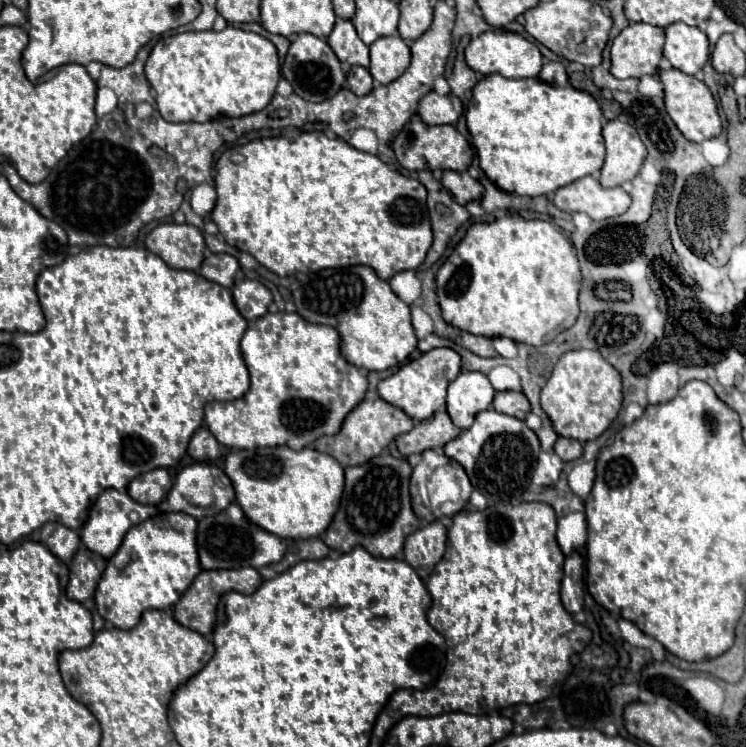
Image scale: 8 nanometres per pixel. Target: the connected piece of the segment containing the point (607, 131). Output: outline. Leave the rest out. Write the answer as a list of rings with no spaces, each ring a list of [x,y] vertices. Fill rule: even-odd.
[[[626,114],[606,122],[602,136],[606,144],[606,160],[600,170],[600,184],[604,188],[614,188],[638,174],[646,158],[646,148],[636,128],[630,126]]]

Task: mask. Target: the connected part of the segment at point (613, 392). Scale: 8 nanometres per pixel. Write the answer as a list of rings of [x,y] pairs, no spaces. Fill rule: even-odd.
[[[570,350],[560,356],[552,376],[542,388],[542,410],[548,414],[558,436],[580,442],[596,440],[616,418],[622,404],[622,382],[614,366],[610,366],[596,350]]]

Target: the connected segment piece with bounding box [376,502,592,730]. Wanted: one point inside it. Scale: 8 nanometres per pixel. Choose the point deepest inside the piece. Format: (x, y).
(495, 595)

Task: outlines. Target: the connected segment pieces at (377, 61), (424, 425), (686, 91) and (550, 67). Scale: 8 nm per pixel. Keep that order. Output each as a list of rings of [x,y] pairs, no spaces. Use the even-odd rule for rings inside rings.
[[[400,36],[378,38],[370,44],[370,74],[380,84],[390,84],[410,64],[410,48]]]
[[[438,410],[430,420],[418,422],[410,432],[400,434],[396,438],[396,446],[402,456],[410,456],[414,452],[424,452],[428,448],[442,448],[448,440],[456,438],[460,428],[452,424],[446,410]]]
[[[676,68],[660,70],[658,76],[660,76],[660,82],[664,86],[666,112],[674,120],[678,130],[684,134],[684,138],[688,138],[692,142],[702,142],[706,138],[720,136],[722,122],[720,122],[718,110],[716,110],[716,100],[714,100],[712,92],[708,90],[708,86],[704,82],[700,82],[698,78],[694,78],[690,74],[684,74]]]
[[[546,62],[540,70],[540,80],[554,84],[554,86],[566,86],[568,84],[568,76],[566,70],[560,62]]]

